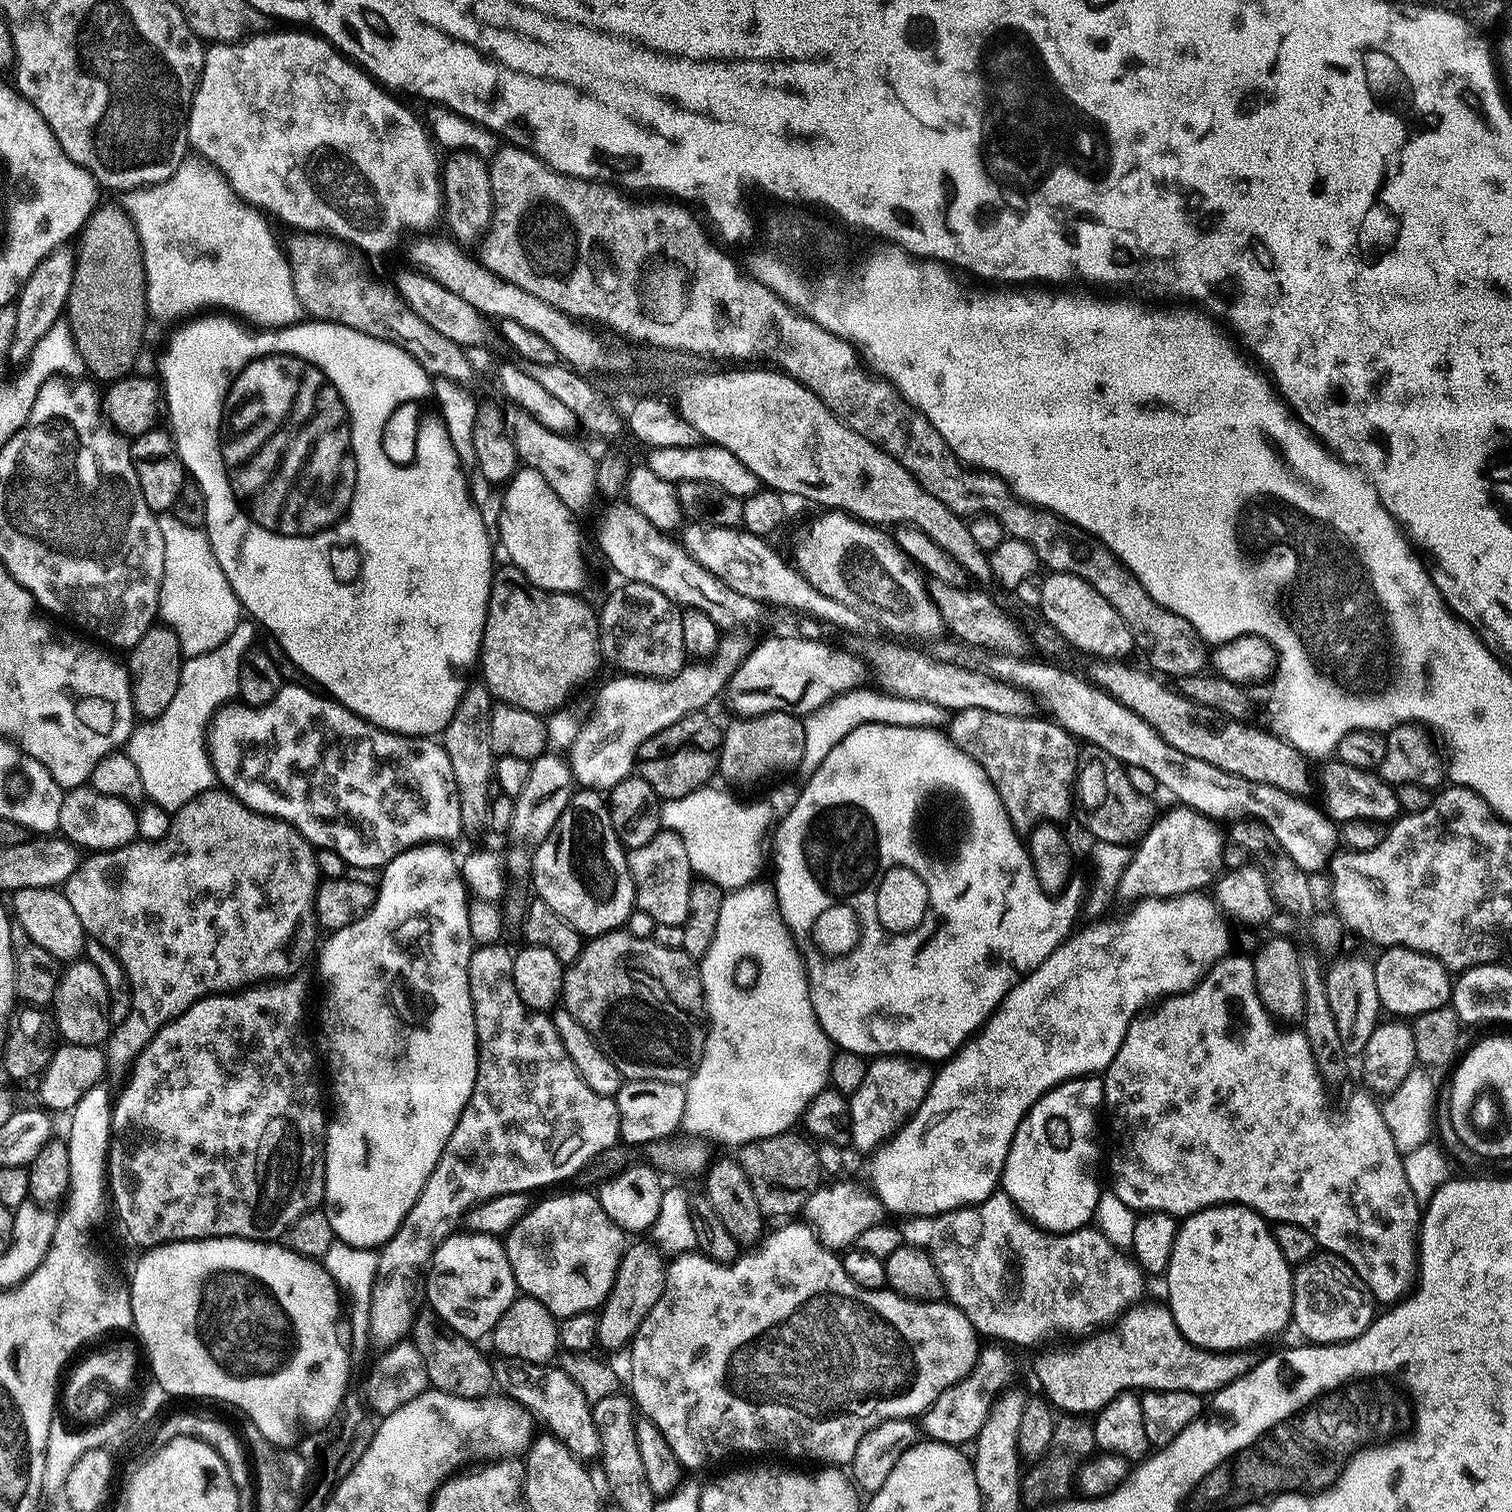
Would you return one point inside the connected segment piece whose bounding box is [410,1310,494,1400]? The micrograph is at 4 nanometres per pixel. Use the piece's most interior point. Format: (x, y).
(453, 1364)

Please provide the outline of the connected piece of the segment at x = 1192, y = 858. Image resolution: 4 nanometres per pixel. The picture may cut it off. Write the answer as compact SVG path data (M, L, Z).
M1181 804L1168 812L1164 811L1153 821L1151 829L1143 837L1133 855L1129 866L1126 868L1119 883L1117 895L1129 900L1145 899L1150 896L1179 896L1182 893L1201 891L1217 879L1224 868L1224 846L1226 837L1223 836L1219 823L1212 817L1196 811L1192 807Z

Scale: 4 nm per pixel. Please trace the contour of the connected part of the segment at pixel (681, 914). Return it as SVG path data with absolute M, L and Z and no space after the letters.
M661 830L646 842L646 846L638 846L628 852L628 869L636 887L636 908L650 914L655 925L682 926L686 922L686 914L690 906L690 890L694 883L694 873L690 859L687 858L686 846L676 832Z

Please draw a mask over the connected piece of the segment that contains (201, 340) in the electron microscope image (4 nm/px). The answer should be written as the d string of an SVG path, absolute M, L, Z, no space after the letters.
M204 316L204 317L201 317L201 318L200 318L200 319L202 319L202 320L201 320L201 321L200 321L200 322L198 322L198 321L199 321L199 320L192 320L192 321L189 321L189 322L188 322L188 323L187 323L187 324L189 324L189 325L188 325L188 326L187 326L187 327L186 327L186 328L182 328L182 329L180 329L180 330L179 330L179 331L178 331L178 332L177 332L177 333L176 333L176 334L175 334L175 335L174 335L174 336L172 336L172 337L170 337L170 338L169 338L169 340L168 340L168 349L166 349L166 350L165 350L165 352L164 352L164 353L162 353L162 354L161 354L161 356L160 356L160 376L161 376L161 377L160 377L160 376L159 376L159 379L160 379L160 380L161 380L161 381L162 381L162 400L163 400L163 403L164 403L164 404L165 404L165 405L166 405L166 420L167 420L167 416L168 416L168 424L169 424L169 425L168 425L168 424L167 424L167 427L168 427L168 428L169 428L169 429L170 429L170 431L171 431L171 433L172 433L172 443L173 443L173 445L174 445L174 451L175 451L175 453L176 453L176 455L177 455L177 456L179 456L179 457L180 457L180 461L182 461L182 463L183 463L183 464L184 464L184 471L185 471L185 473L187 473L187 475L188 475L188 476L189 476L189 477L191 477L191 479L192 479L192 480L193 480L193 481L194 481L194 483L195 483L195 484L197 484L197 486L198 486L198 487L200 487L200 489L201 489L201 490L202 490L202 494L203 494L203 495L204 495L204 497L205 497L205 498L206 498L206 522L205 522L205 523L204 523L204 527L203 527L203 529L204 529L204 531L205 531L205 532L207 532L207 533L208 533L208 541L209 541L209 542L210 542L210 546L211 546L211 547L212 547L212 549L213 549L213 550L214 550L214 558L218 558L218 566L222 566L222 574L226 574L226 578L227 578L227 579L228 579L228 581L229 581L229 582L230 582L230 586L231 586L231 587L232 587L232 589L233 589L233 590L234 590L234 594L235 594L235 595L236 595L236 597L237 597L237 598L239 598L239 600L240 600L240 607L241 607L241 609L243 609L243 611L244 611L244 612L245 612L245 613L247 613L247 615L248 615L248 616L249 616L249 617L251 617L251 619L252 619L252 620L253 620L253 621L255 621L255 623L256 623L256 624L257 624L257 625L259 625L259 627L260 627L260 628L261 628L261 629L263 629L263 631L264 631L264 628L265 628L265 630L266 630L266 631L268 631L268 632L269 632L269 633L268 633L268 634L267 634L267 635L268 635L268 636L269 636L269 637L271 637L271 639L274 639L274 640L277 640L277 641L278 641L278 642L279 642L279 644L280 644L280 645L281 645L281 646L282 646L282 650L286 650L286 654L287 654L287 655L288 655L288 657L289 657L289 658L290 658L290 662L294 662L294 666L298 666L298 670L299 670L299 671L300 671L300 673L301 673L301 674L303 674L303 675L304 675L304 676L305 676L305 677L307 677L307 676L309 676L309 678L310 678L310 679L312 679L312 680L313 680L313 682L312 682L312 681L311 681L311 683L312 683L312 684L313 684L313 685L316 685L316 684L321 684L321 686L320 686L320 685L316 685L316 686L319 686L319 687L320 687L320 688L321 688L321 689L323 689L323 691L324 691L324 692L325 692L325 693L327 693L327 695L328 695L328 696L329 696L329 697L331 697L331 699L334 699L334 700L336 700L336 701L337 701L337 702L339 702L339 703L340 703L340 704L341 704L341 706L342 706L342 707L343 707L343 708L348 708L348 709L350 709L350 711L352 711L352 713L354 713L354 715L355 715L355 716L361 716L361 717L362 717L362 718L363 718L363 719L364 719L364 720L367 720L367 721L368 721L368 723L369 723L369 724L374 724L374 725L376 725L376 727L377 727L377 728L383 728L383 729L384 729L384 731L385 731L385 732L396 732L396 733L397 733L397 734L399 734L399 736L410 736L410 737L414 737L414 736L427 736L427 737L429 737L429 738L432 738L432 737L435 737L435 736L436 736L436 735L437 735L437 734L440 734L440 733L443 733L443 730L444 730L444 728L445 728L445 726L446 726L446 725L447 725L447 724L449 724L449 723L450 723L450 721L451 721L451 720L452 720L452 719L453 719L453 718L454 718L454 714L455 714L455 713L456 713L456 707L457 707L457 706L458 706L458 702L459 702L459 701L460 701L460 699L461 699L461 698L463 698L463 697L464 697L464 692L465 692L465 691L466 691L466 689L468 689L468 685L469 685L469 683L470 683L470 677L468 677L468 675L470 675L470 674L471 674L471 672L474 672L474 669L475 669L475 668L476 668L476 667L477 667L477 664L478 664L478 661L479 661L479 658L480 658L480 647L481 647L481 646L482 646L482 638L483 638L483 637L484 637L484 627L485 627L485 626L486 626L486 614L487 614L487 613L488 613L488 603L489 603L489 602L490 602L490 586L491 586L491 585L492 585L492 573L493 573L493 571L494 571L494 563L493 563L493 564L492 564L492 544L493 544L493 548L494 548L494 540L493 540L493 537L492 537L492 540L491 540L491 538L490 538L490 537L488 537L488 528L487 528L487 526L486 526L486 525L484 525L484 516L483 516L483 514L482 514L482 513L480 513L480 512L479 512L479 510L478 510L478 509L476 509L476 504L475 504L475 502L474 502L474 501L472 501L472 496L471 496L471 494L470 494L470 493L468 493L468 480L467 480L467 478L466 478L466 477L464 477L464 473L466 473L466 468L465 468L465 466L464 466L464 465L463 465L463 464L461 464L461 463L460 463L460 460L459 460L459 456L458 456L458 454L456 454L456 453L455 453L455 450L454 450L454 446L452 446L452 445L451 445L451 440L450 440L450 434L449 434L449 433L448 433L448 432L447 432L447 426L446 426L446 425L445 425L445 424L444 424L444 423L443 423L443 421L442 421L442 420L441 420L441 418L440 418L440 416L439 416L439 415L436 415L436 414L433 414L433 416L428 416L428 417L426 417L426 418L425 418L425 416L424 416L424 417L423 417L423 420L422 420L422 422L420 422L420 423L419 423L419 424L418 424L418 426L417 426L417 442L416 442L416 456L415 456L415 458L414 458L414 459L413 459L413 460L412 460L412 461L411 461L411 462L409 462L409 464L406 464L406 465L396 465L396 464L395 464L395 463L394 463L394 462L392 462L392 461L391 461L391 460L390 460L390 458L388 458L388 457L387 457L387 456L386 456L386 453L385 453L385 451L384 451L384 449L383 449L383 448L382 448L382 428L383 428L383 426L384 426L384 425L385 425L385 423L386 423L386 420L387 420L387 419L388 419L388 417L389 417L389 416L390 416L390 414L392 414L392 413L393 413L393 412L394 412L394 410L396 410L396 409L398 409L398 408L399 408L399 407L400 407L400 406L402 406L402 405L403 405L403 404L408 404L408 405L415 405L415 404L416 404L416 403L417 403L417 401L416 401L416 400L424 400L424 399L426 399L426 398L427 398L427 400L428 400L428 399L429 399L429 397L431 397L431 396L432 396L432 395L433 395L433 377L432 377L432 376L431 376L431 375L429 375L429 374L428 374L428 372L427 372L427 371L426 371L426 370L425 370L425 369L424 369L424 368L423 368L423 366L422 366L422 365L420 365L420 364L419 364L419 362L418 362L418 361L416 361L416 360L415 360L415 359L414 359L414 358L413 358L413 357L412 357L412 356L411 356L411 355L410 355L410 353L407 353L407 352L406 352L406 350L404 350L404 349L400 349L400 348L399 348L399 347L398 347L398 346L396 346L396 345L394 345L394 344L391 344L391 342L390 342L390 341L383 341L383 340L381 340L381 338L374 338L374 337L371 337L371 336L370 336L370 334L364 334L364 333L359 333L359 332L358 332L358 330L356 330L356 329L351 329L351 328L350 328L350 326L344 326L344 325L340 325L340 324L331 324L331 323L321 323L321 322L307 322L307 323L308 323L308 324L304 324L304 323L305 323L305 322L297 322L297 323L295 323L295 324L289 324L289 325L288 325L288 327L286 327L286 328L278 328L278 329L275 329L275 330L260 330L260 331L257 331L257 332L255 332L255 331L252 331L252 330L249 330L249 329L248 329L248 328L247 328L247 327L244 327L244 326L243 326L243 325L242 325L242 324L241 324L241 323L238 323L238 322L235 322L235 321L234 321L234 320L233 320L233 319L232 319L232 318L231 318L231 317L228 317L228 316L217 316L217 317L218 317L218 318L206 318L206 317L207 317L207 316Z

